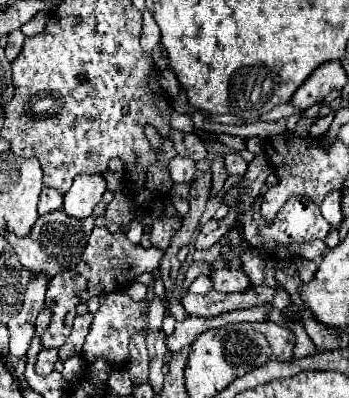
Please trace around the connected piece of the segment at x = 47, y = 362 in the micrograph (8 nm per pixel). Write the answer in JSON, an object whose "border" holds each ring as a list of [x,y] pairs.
{"border":[[[41,349],[41,353],[37,355],[35,371],[39,375],[49,375],[53,371],[55,361],[57,361],[57,349]]]}

